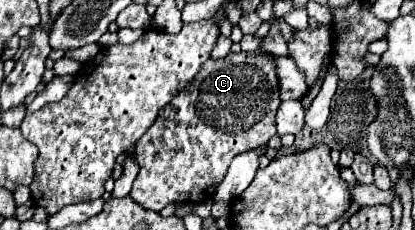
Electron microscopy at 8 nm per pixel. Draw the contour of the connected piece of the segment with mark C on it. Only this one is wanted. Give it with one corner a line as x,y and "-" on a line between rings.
262,51
250,53
228,53
224,59
210,59
202,69
196,73
194,81
182,89
168,105
162,107
154,125
138,139
136,143
136,161
140,165
138,179
130,191
130,197
150,211
160,211
168,203
204,203
214,193
216,187
222,183
230,161
256,147
268,143
268,139
276,133
276,109
280,105
278,97
278,79
274,69
274,57

